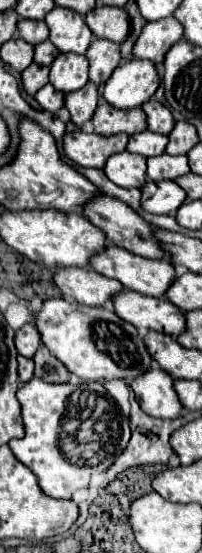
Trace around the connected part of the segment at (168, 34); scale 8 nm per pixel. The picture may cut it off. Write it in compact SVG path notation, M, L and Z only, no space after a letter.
M172 16L148 22L134 44L134 58L162 64L166 52L172 48L172 44L176 44L182 38L182 34L184 34L182 24Z

